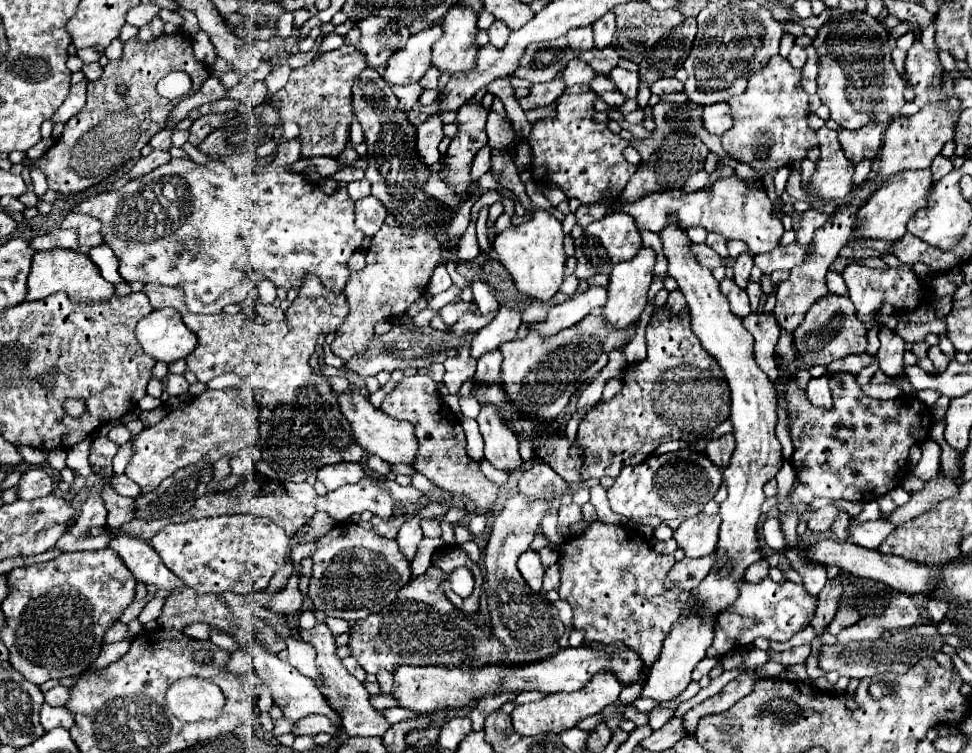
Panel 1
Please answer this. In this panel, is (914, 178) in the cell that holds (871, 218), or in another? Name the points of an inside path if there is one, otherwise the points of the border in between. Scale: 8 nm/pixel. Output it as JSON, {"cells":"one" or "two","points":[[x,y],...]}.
{"cells":"one","points":[[874,220]]}

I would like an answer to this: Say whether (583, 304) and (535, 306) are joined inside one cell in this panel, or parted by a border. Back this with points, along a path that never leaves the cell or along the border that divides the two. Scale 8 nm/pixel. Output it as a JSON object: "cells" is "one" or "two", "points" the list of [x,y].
{"cells":"two","points":[[529,326],[532,323],[537,323],[545,320],[548,311],[551,309],[551,307]]}

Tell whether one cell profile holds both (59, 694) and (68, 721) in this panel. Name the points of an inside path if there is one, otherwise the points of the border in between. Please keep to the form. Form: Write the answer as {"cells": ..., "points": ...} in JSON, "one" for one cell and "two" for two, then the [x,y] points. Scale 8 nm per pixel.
{"cells":"two","points":[[45,702],[56,707],[66,706]]}

